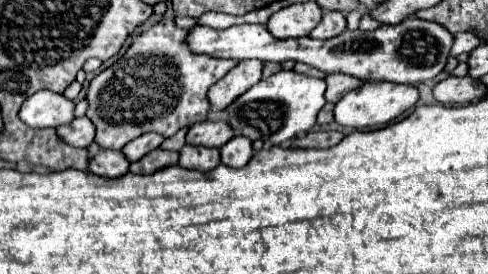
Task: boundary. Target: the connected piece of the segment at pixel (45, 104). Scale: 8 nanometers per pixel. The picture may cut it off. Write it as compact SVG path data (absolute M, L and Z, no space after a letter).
M40 90L22 104L18 116L30 128L56 128L74 120L74 102L62 94Z

